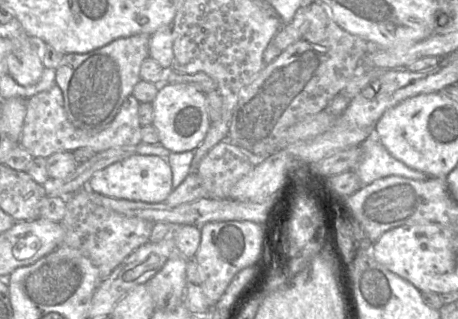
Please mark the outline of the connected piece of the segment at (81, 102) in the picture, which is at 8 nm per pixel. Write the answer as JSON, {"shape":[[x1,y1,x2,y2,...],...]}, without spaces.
{"shape":[[141,33,119,38,85,54,65,54,56,70,56,84,61,89,64,110,71,124,87,134,104,130,117,115,123,101,141,80,142,62,149,57,151,35]]}

